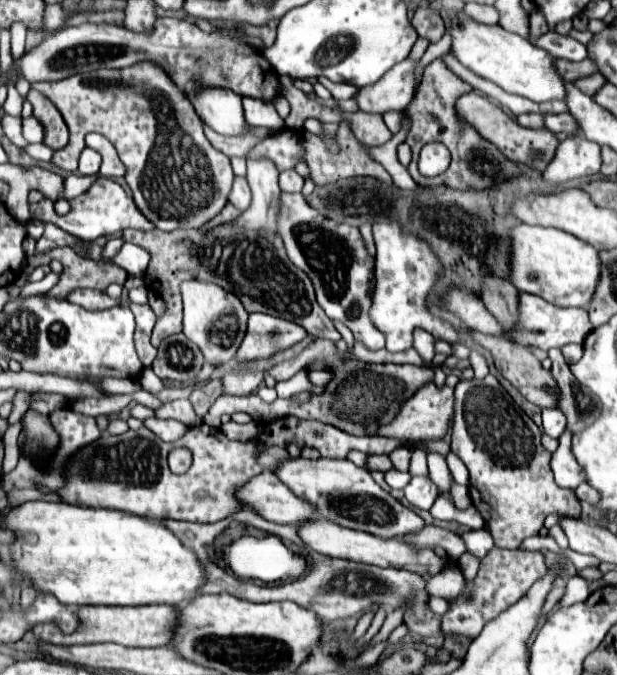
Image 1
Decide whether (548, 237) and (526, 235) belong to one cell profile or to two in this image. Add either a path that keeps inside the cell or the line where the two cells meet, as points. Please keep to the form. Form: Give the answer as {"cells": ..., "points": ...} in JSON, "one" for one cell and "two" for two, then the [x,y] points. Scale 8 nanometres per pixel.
{"cells":"one","points":[[537,233]]}

